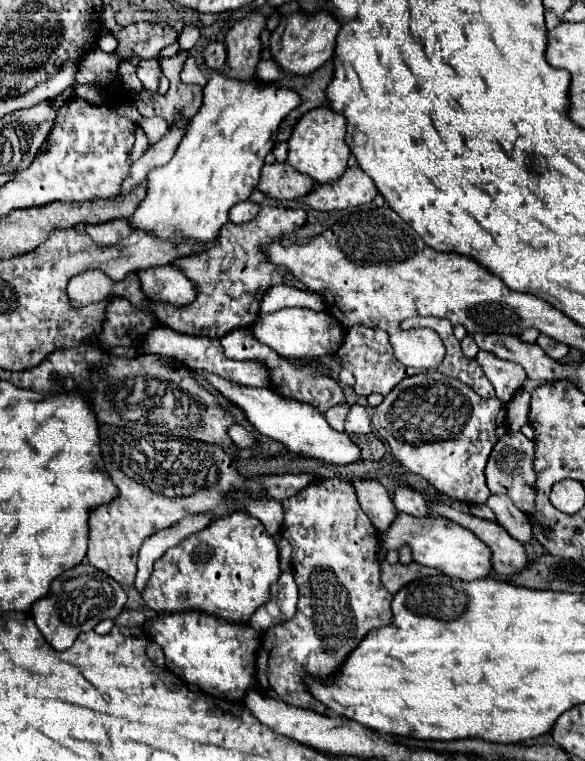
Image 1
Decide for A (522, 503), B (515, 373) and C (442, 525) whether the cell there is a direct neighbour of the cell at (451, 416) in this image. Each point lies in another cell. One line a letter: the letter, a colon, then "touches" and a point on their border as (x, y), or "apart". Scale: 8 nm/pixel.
A: touches (487, 461)
B: touches (500, 399)
C: apart

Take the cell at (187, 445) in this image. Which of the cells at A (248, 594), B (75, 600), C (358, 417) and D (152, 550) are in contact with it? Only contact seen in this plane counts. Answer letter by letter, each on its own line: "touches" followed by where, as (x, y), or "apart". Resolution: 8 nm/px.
A: touches (228, 514)
B: touches (103, 571)
C: apart
D: touches (166, 527)

